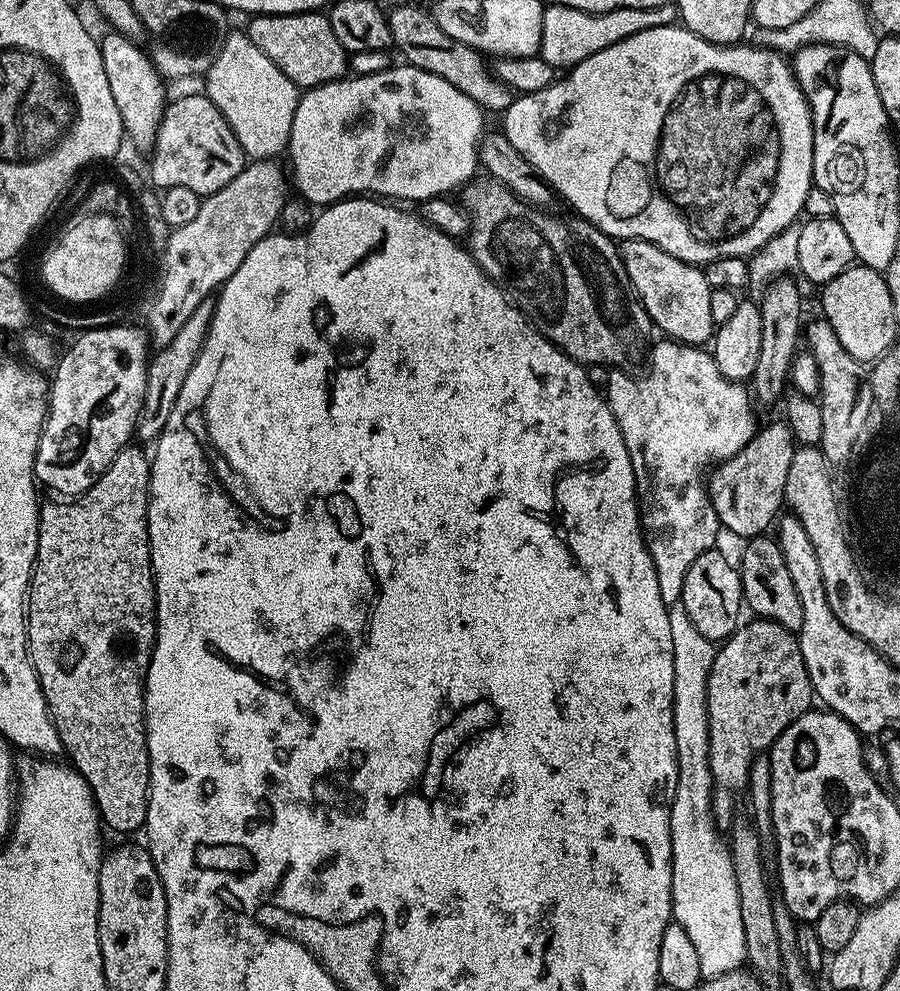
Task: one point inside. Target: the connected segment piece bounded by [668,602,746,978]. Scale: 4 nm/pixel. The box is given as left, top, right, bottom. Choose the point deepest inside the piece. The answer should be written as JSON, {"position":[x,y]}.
{"position":[705,902]}

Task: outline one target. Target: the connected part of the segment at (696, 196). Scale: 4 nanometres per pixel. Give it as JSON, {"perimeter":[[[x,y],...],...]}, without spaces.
{"perimeter":[[[665,26],[663,28],[651,28],[650,30],[642,30],[638,34],[630,34],[630,38],[614,42],[614,46],[606,46],[606,50],[598,50],[598,54],[590,54],[590,58],[586,58],[581,64],[576,65],[567,74],[557,79],[548,88],[543,88],[531,94],[520,94],[512,101],[512,105],[508,107],[502,114],[502,131],[504,136],[512,143],[514,150],[518,150],[518,154],[522,154],[522,158],[526,158],[536,167],[536,171],[540,173],[542,179],[551,187],[553,193],[562,195],[568,199],[568,204],[572,207],[571,211],[575,215],[589,220],[591,224],[602,229],[607,236],[619,238],[620,240],[649,240],[651,244],[657,244],[662,250],[666,250],[670,254],[674,254],[679,260],[691,261],[692,247],[700,248],[703,244],[716,244],[712,248],[712,256],[721,258],[729,253],[730,248],[727,248],[724,243],[727,240],[736,240],[735,251],[740,254],[752,254],[764,247],[767,241],[779,234],[784,227],[798,220],[801,213],[804,212],[804,202],[806,200],[806,191],[813,186],[812,179],[812,124],[811,116],[808,110],[808,102],[804,98],[804,91],[801,90],[796,82],[793,69],[790,67],[783,55],[779,52],[771,51],[763,46],[755,46],[756,48],[744,48],[745,46],[721,46],[712,44],[708,40],[702,39],[698,34],[694,34],[689,28],[683,26]]]}

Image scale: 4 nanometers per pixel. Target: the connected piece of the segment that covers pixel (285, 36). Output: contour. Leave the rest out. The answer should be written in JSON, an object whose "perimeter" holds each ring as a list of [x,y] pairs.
{"perimeter":[[[323,11],[314,12],[291,12],[290,14],[256,14],[251,17],[252,20],[246,26],[246,33],[251,42],[274,62],[282,73],[286,74],[297,87],[301,90],[309,88],[317,88],[319,84],[328,84],[332,80],[341,79],[346,72],[346,53],[342,45],[338,42],[338,37],[334,34],[334,30],[330,30],[330,22],[327,15]]]}

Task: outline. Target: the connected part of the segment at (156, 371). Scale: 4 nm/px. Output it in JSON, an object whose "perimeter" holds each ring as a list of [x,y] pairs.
{"perimeter":[[[197,310],[182,322],[182,326],[172,341],[163,345],[160,352],[151,357],[148,361],[148,373],[146,374],[146,390],[144,400],[140,404],[140,416],[136,419],[135,439],[148,440],[154,442],[160,437],[160,431],[166,426],[166,418],[170,416],[170,410],[178,396],[178,390],[182,388],[182,382],[186,374],[190,372],[190,366],[194,366],[196,356],[200,352],[200,347],[204,344],[205,337],[208,336],[208,325],[210,323],[207,315],[203,316],[203,311]]]}

